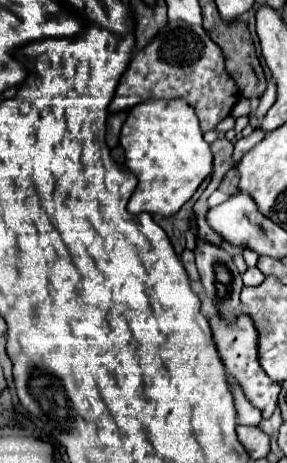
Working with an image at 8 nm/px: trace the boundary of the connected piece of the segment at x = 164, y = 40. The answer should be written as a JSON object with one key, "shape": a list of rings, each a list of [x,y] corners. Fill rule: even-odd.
{"shape":[[[170,21],[164,29],[174,33],[156,35],[144,49],[140,49],[126,73],[122,75],[116,95],[110,103],[110,113],[130,109],[146,99],[184,99],[198,115],[200,129],[212,131],[226,119],[238,101],[238,87],[224,69],[222,51],[206,35],[202,25],[188,25],[184,21]],[[180,35],[180,37],[176,37]],[[184,35],[196,35],[198,41],[188,41]]]}

